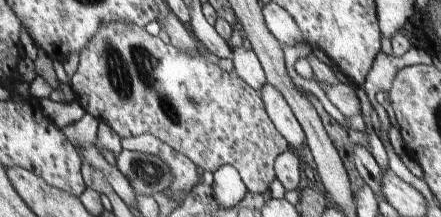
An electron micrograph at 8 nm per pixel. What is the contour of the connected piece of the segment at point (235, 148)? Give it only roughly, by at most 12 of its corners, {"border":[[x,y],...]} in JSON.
{"border":[[132,22],[69,81],[121,138],[150,134],[264,194],[291,149],[235,71]]}

